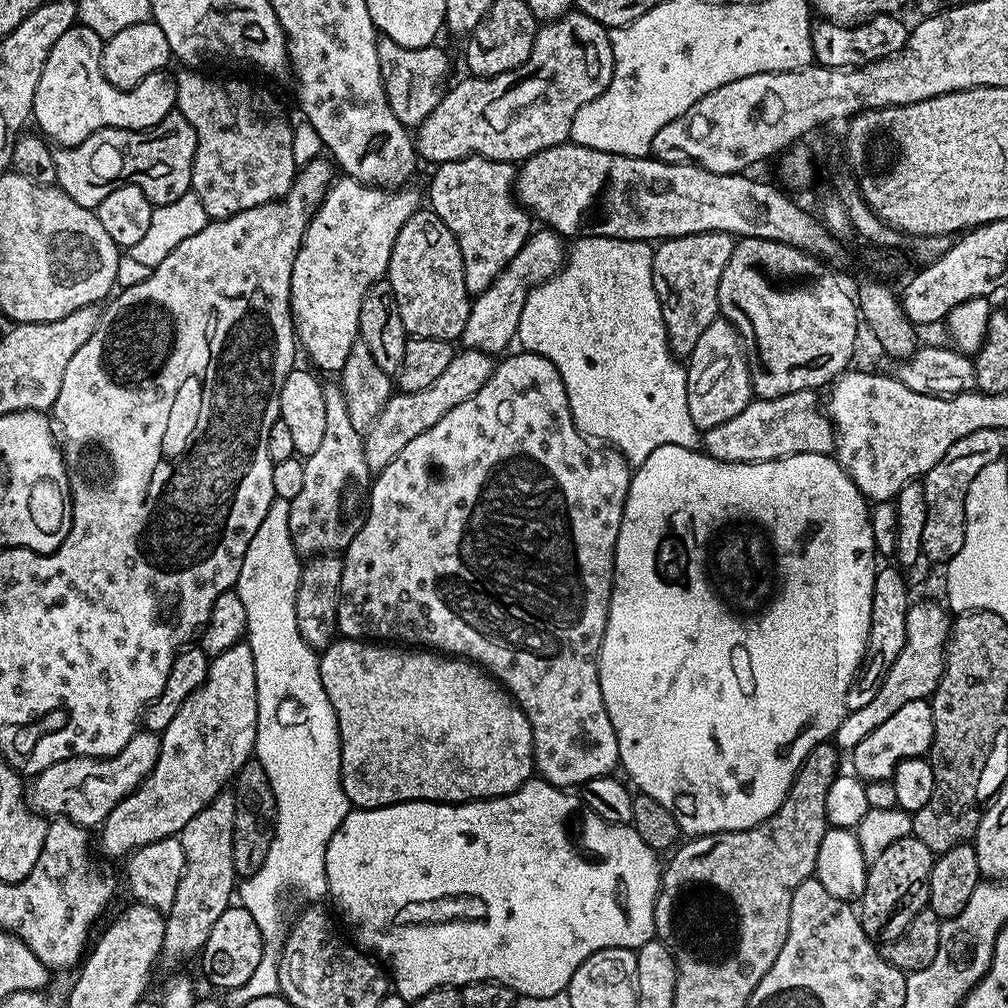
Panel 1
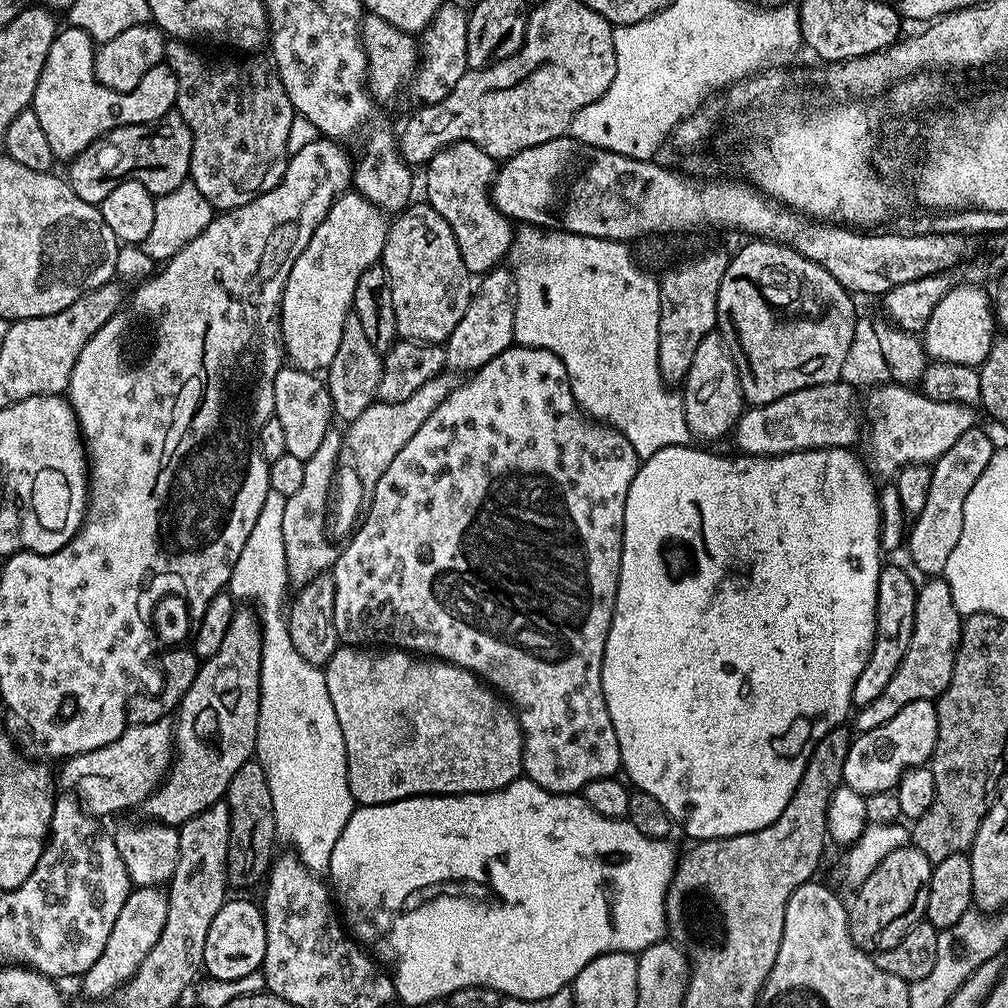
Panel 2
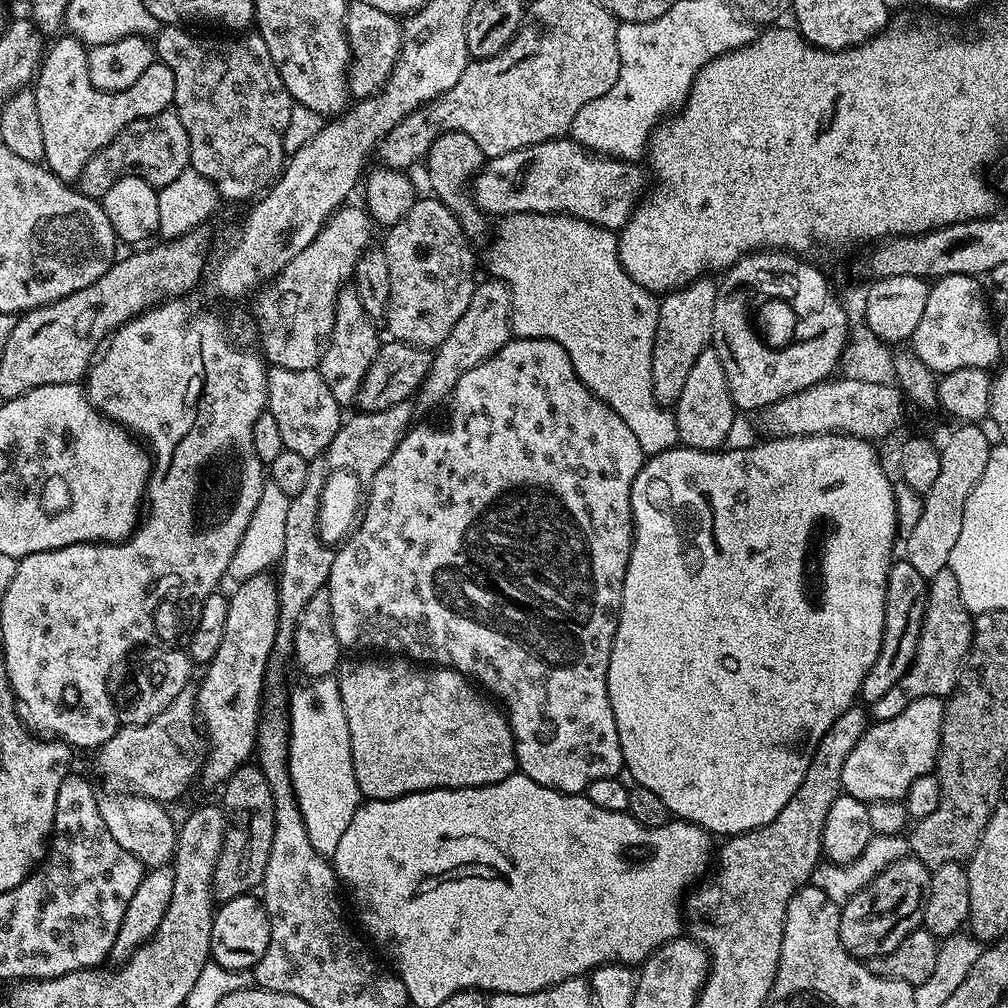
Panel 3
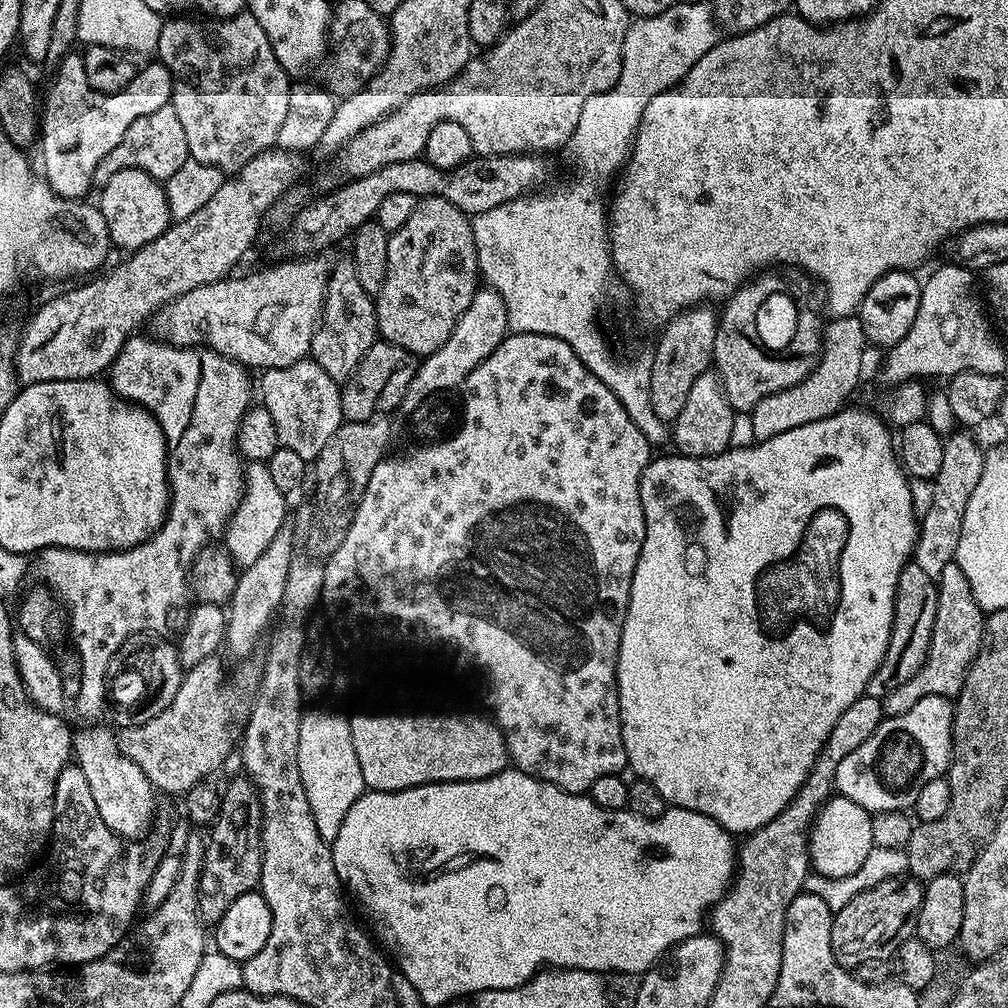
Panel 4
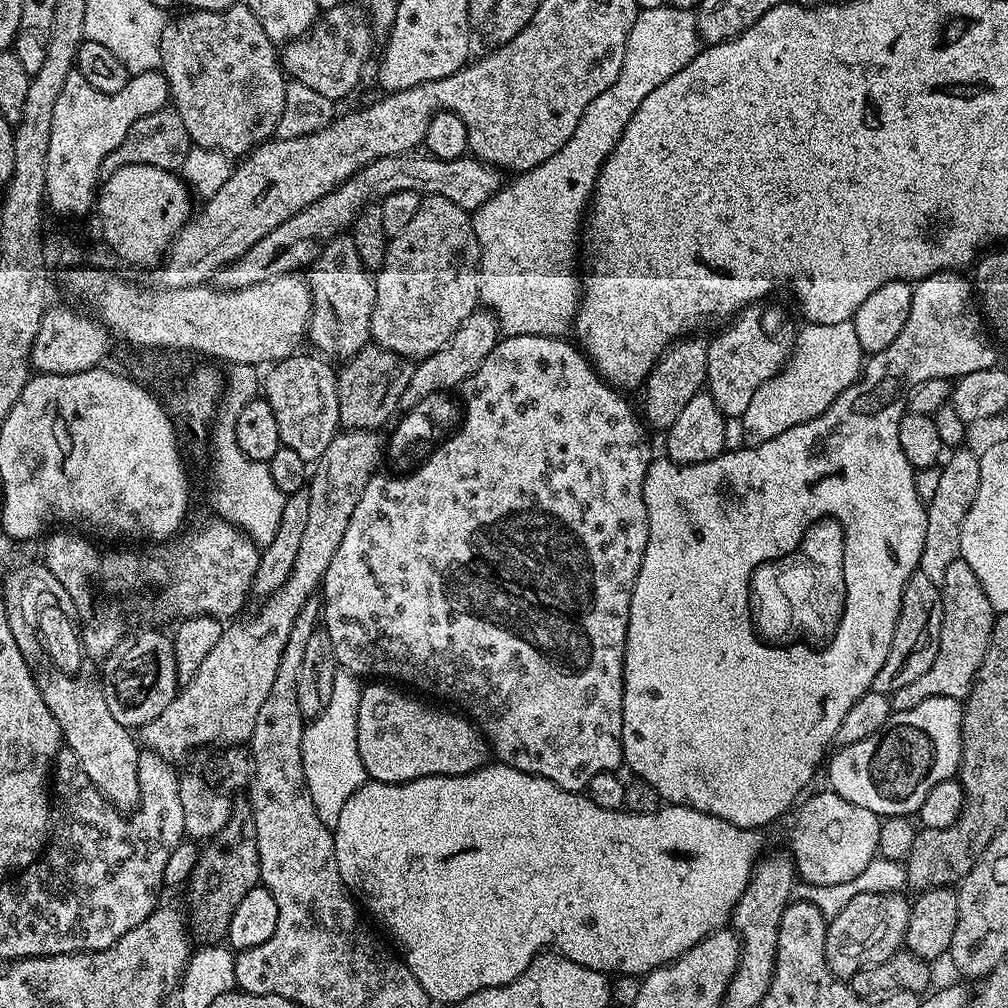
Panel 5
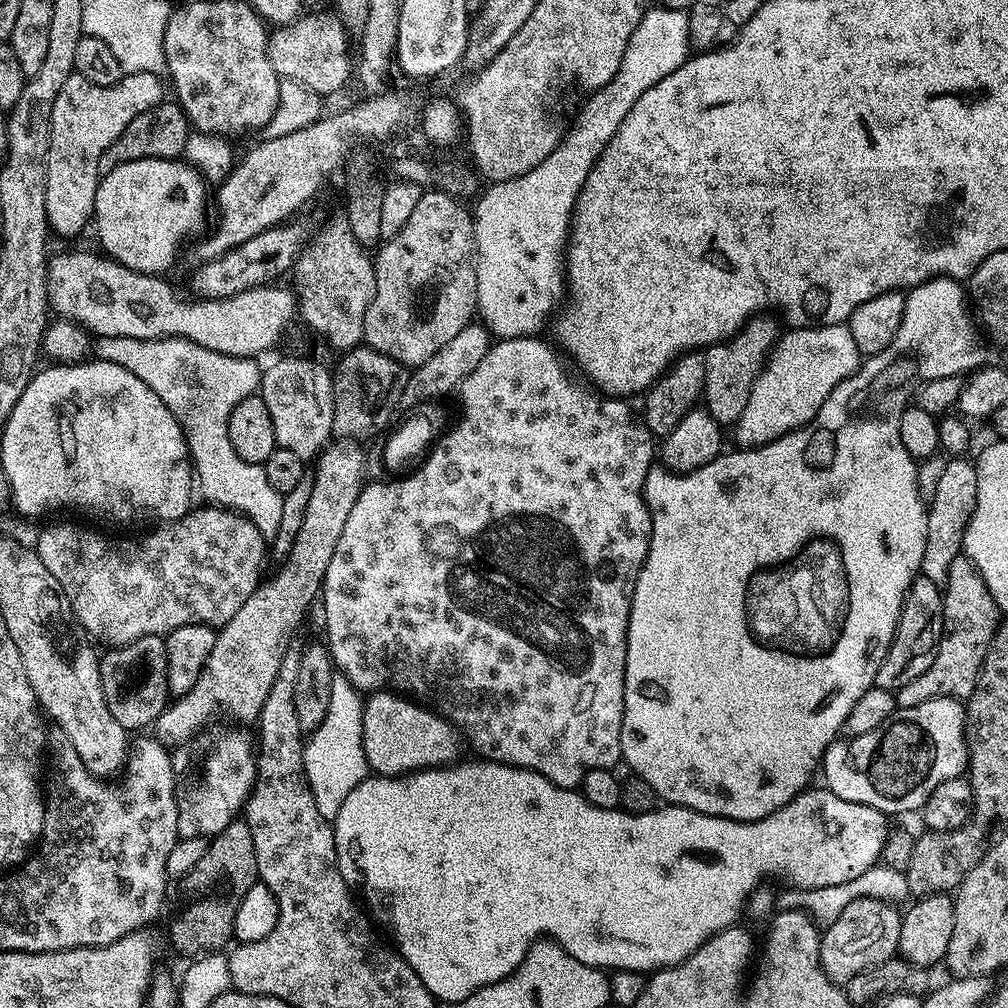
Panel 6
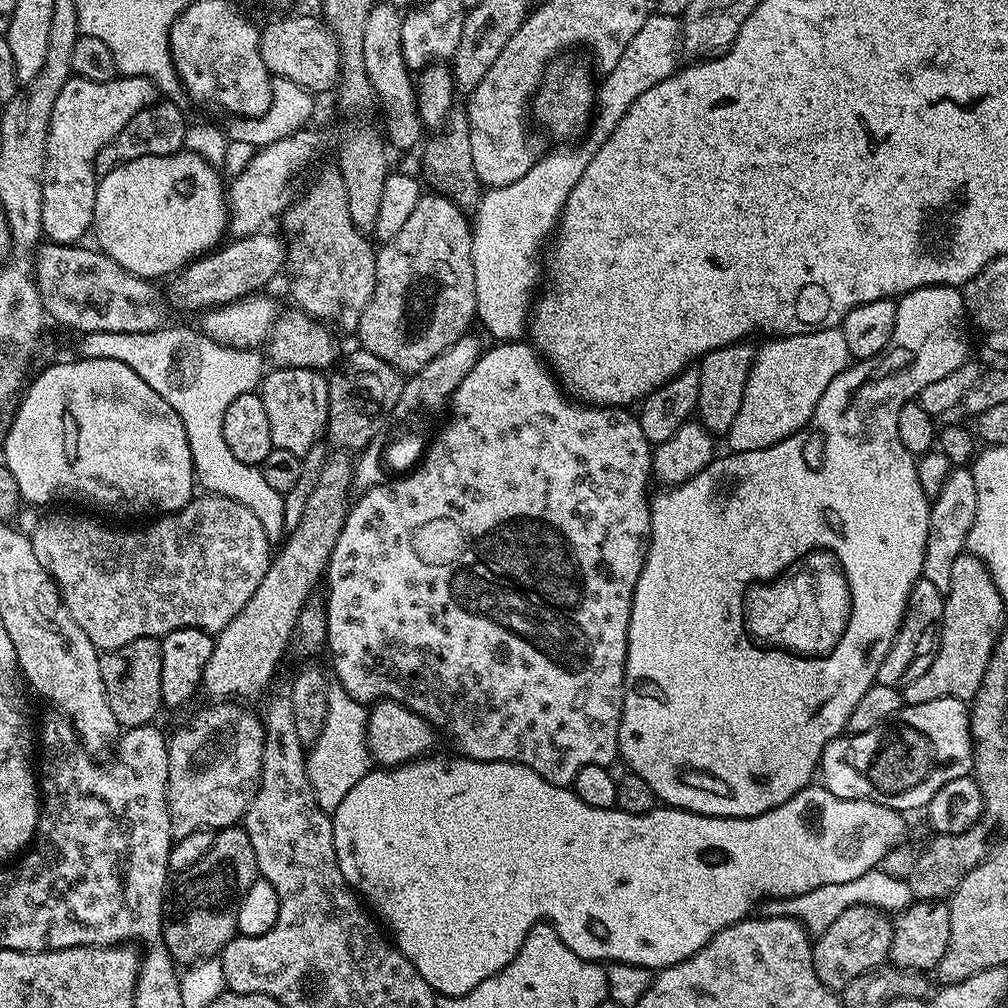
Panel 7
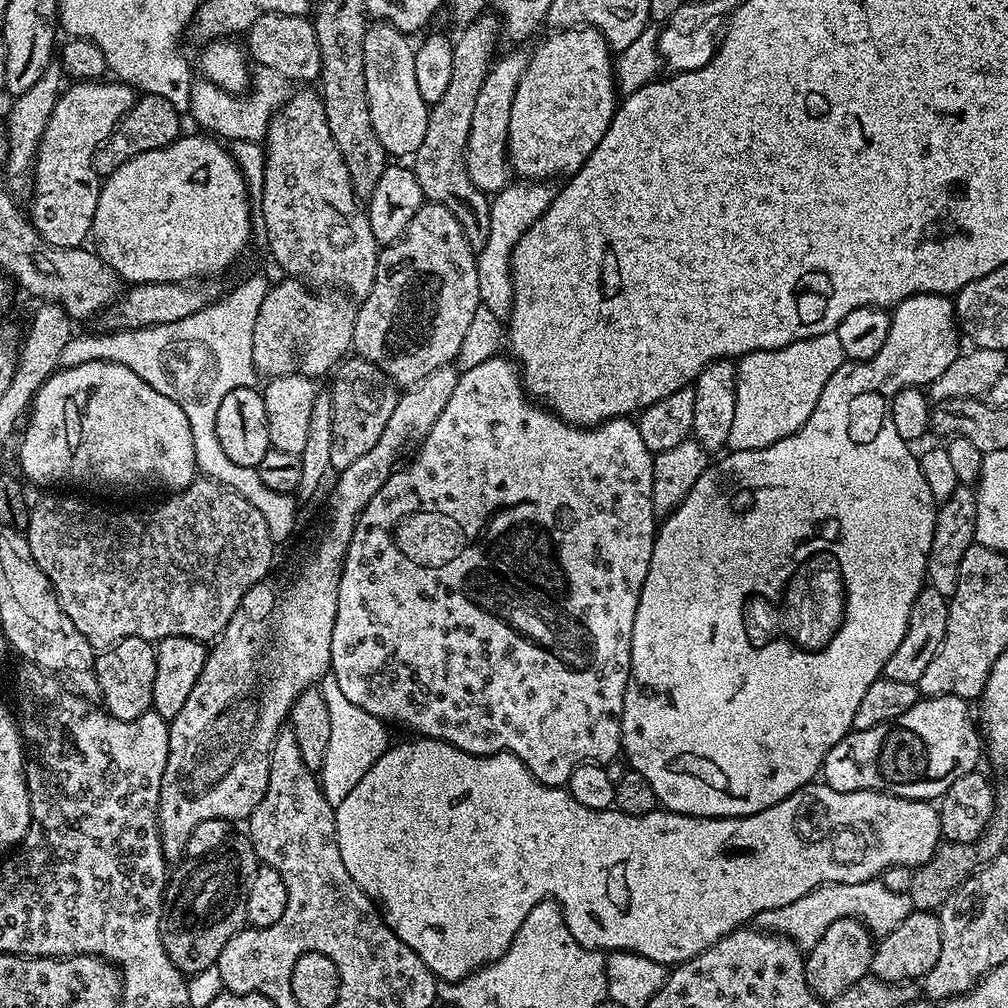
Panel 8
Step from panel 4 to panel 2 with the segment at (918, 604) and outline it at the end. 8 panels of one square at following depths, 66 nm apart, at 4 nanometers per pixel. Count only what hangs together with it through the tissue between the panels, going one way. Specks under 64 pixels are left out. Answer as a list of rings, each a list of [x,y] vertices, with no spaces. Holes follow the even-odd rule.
[[[885,563],[878,578],[878,598],[876,599],[876,637],[870,650],[870,658],[858,674],[858,682],[852,695],[853,705],[857,709],[865,708],[874,698],[886,690],[890,678],[894,678],[894,670],[902,666],[902,658],[906,658],[906,650],[910,650],[910,638],[914,634],[914,606],[918,591],[917,581],[912,581],[913,573],[899,568],[896,564]]]

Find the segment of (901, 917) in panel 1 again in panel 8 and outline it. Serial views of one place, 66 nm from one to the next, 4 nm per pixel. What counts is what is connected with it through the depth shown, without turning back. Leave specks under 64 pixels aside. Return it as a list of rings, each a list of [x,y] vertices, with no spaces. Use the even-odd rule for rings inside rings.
[[[838,918],[818,942],[807,949],[804,957],[804,969],[806,970],[806,980],[812,993],[827,1002],[838,998],[842,990],[849,986],[854,986],[863,976],[869,975],[872,966],[872,950],[874,947],[873,933],[858,920],[850,918]]]

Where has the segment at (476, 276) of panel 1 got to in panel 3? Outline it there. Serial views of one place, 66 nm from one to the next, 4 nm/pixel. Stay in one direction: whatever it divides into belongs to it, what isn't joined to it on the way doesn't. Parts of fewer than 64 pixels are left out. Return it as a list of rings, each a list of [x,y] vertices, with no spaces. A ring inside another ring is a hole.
[[[441,132],[433,140],[426,153],[426,164],[428,160],[428,184],[432,187],[431,195],[444,203],[452,213],[458,218],[458,222],[462,226],[465,236],[469,241],[477,242],[484,236],[489,221],[486,219],[485,213],[480,211],[480,207],[474,203],[470,195],[470,185],[472,177],[484,167],[486,157],[483,150],[478,146],[478,142],[474,142],[474,138],[470,138],[470,134],[462,134],[461,132]]]

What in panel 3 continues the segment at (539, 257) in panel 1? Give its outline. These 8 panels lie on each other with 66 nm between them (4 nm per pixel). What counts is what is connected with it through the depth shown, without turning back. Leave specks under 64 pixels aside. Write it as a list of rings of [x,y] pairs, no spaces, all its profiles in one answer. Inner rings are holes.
[[[481,279],[477,283],[470,298],[470,306],[466,306],[466,314],[462,314],[462,318],[454,322],[454,330],[450,330],[439,348],[435,349],[428,377],[422,381],[414,396],[417,409],[432,408],[443,400],[445,403],[456,389],[458,378],[462,378],[466,370],[474,370],[474,366],[486,362],[495,352],[502,350],[502,346],[513,335],[512,297],[503,280],[487,279]]]

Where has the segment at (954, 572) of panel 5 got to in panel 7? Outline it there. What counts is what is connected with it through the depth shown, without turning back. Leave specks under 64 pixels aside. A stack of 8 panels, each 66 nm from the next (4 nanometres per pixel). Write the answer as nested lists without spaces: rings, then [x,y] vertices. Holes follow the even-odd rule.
[[[965,550],[954,561],[954,571],[950,574],[950,590],[944,598],[944,617],[940,649],[930,662],[930,670],[922,678],[914,678],[902,689],[905,705],[934,702],[938,698],[958,698],[971,701],[982,686],[994,646],[1005,631],[1004,612],[1006,606],[996,589],[996,583],[985,566],[971,552]]]

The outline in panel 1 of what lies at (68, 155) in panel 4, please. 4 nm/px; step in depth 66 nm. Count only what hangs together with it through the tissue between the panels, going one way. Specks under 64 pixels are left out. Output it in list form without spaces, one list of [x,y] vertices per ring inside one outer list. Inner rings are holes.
[[[77,23],[75,27],[66,30],[50,50],[34,93],[31,119],[53,145],[61,148],[78,146],[78,142],[86,142],[90,134],[103,128],[125,128],[141,132],[144,128],[158,126],[158,122],[162,122],[162,118],[166,118],[166,114],[176,108],[176,78],[171,71],[150,74],[150,78],[142,78],[142,82],[138,82],[138,86],[133,88],[119,88],[106,82],[102,74],[103,49],[102,37],[94,34],[94,30],[90,30],[85,24]]]

